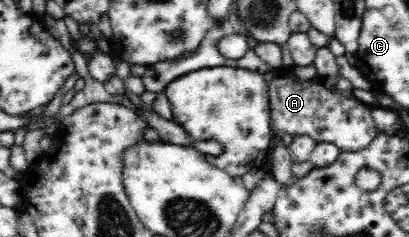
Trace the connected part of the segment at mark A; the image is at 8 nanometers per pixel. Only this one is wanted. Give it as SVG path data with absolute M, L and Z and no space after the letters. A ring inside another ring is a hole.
M276 75L269 82L267 105L270 108L270 133L274 138L282 140L289 134L291 137L308 136L317 144L332 142L343 152L361 152L372 145L380 132L372 116L372 106L358 101L352 96L339 94L337 90L328 90L322 86L319 79L302 80L296 75L282 78Z

